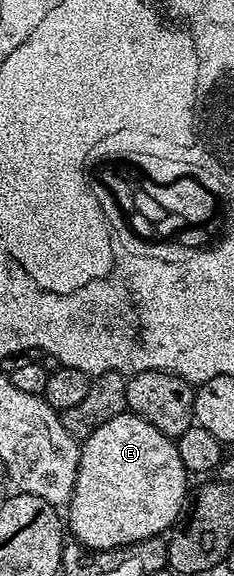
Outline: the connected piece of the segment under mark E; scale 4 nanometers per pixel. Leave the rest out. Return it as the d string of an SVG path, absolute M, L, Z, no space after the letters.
M127 411L116 415L116 419L108 419L108 423L100 423L100 427L96 427L96 431L92 431L92 435L88 435L88 439L81 442L78 474L74 484L74 493L70 496L68 506L68 512L70 512L70 521L68 517L69 532L70 529L74 532L73 540L77 544L95 551L99 549L122 549L125 545L135 545L137 541L143 541L149 537L162 537L182 513L182 504L186 502L188 492L186 480L188 480L188 474L184 463L180 463L180 451L171 438L164 436L160 431L156 431L156 427L152 427L152 423L140 419L135 413Z

